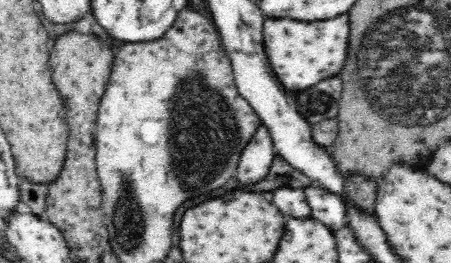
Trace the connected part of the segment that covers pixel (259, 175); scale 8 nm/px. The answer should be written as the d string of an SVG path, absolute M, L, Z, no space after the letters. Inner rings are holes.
M264 124L257 129L255 138L243 149L236 169L241 185L255 185L269 173L277 151Z

